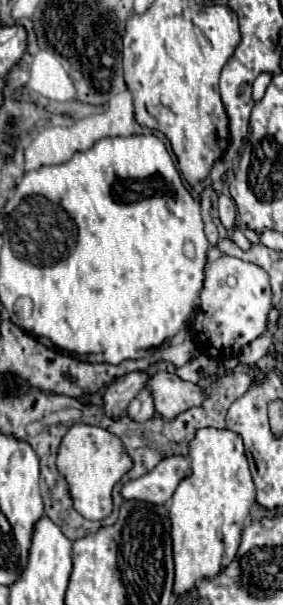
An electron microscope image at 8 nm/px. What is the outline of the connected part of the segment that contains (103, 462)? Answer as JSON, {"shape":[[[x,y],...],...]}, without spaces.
{"shape":[[[72,424],[62,438],[56,466],[68,482],[74,508],[88,520],[104,520],[112,514],[112,488],[132,468],[132,458],[116,434],[90,424]]]}

